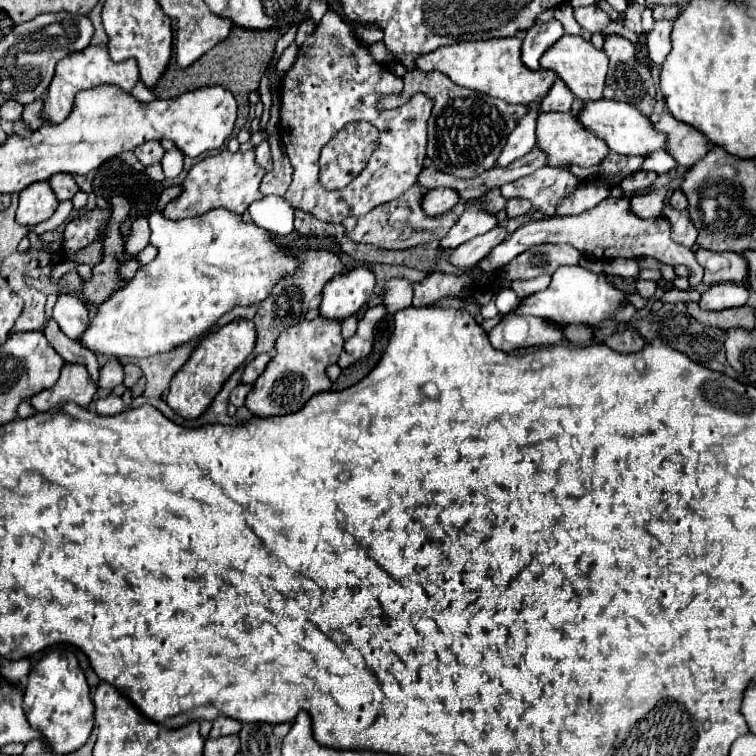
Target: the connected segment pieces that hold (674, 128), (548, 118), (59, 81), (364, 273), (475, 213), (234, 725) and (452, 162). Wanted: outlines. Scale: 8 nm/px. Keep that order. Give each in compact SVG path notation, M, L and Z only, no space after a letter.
M667 111L661 115L659 123L653 125L653 129L665 133L667 137L665 151L685 169L703 159L709 151L709 141L703 133L699 133L695 127L687 123L673 119Z
M575 99L573 109L569 113L539 113L537 119L537 149L541 149L547 155L549 167L569 167L569 165L581 165L581 167L593 167L603 161L603 157L609 153L609 147L605 141L589 133L581 127L577 121L577 113L581 109L581 99Z
M99 45L99 47L87 47L83 53L73 53L65 59L61 59L57 63L57 69L55 69L55 77L47 89L47 95L45 95L45 105L43 105L43 111L41 111L41 119L43 121L51 121L51 123L59 123L63 121L71 109L73 109L73 99L79 91L83 89L93 89L97 85L117 85L121 87L123 91L131 91L135 87L135 83L139 81L139 69L137 69L137 61L134 58L127 59L123 63L113 63L111 57L109 57L109 51L105 45Z
M355 267L345 275L337 275L323 289L319 315L325 319L347 319L369 301L373 289L375 275L367 267Z
M479 199L473 201L471 205L465 203L459 221L457 221L457 223L451 227L451 231L439 241L439 247L441 247L443 251L455 249L455 247L459 247L461 243L465 243L465 241L469 241L469 239L473 239L473 237L477 237L477 235L483 235L483 233L487 233L487 231L493 229L493 227L497 227L497 219L495 219L495 215L491 215L491 213L487 213L487 211L483 211L483 209L479 207Z
M219 717L213 721L213 729L209 733L209 739L217 739L217 737L225 737L225 735L235 735L239 733L241 723L233 721L229 717Z
M411 69L403 77L403 97L425 93L435 105L429 119L429 145L427 155L433 165L455 177L477 177L483 171L491 169L509 137L509 133L517 127L519 119L527 113L525 105L511 105L501 99L493 99L489 95L465 89L455 85L447 75L439 71L419 71Z

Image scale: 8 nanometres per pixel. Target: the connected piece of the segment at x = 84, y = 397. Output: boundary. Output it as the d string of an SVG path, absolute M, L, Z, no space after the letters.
M65 365L59 381L51 389L37 393L29 403L35 407L35 411L49 411L67 401L75 401L81 407L89 407L95 391L97 385L83 365Z

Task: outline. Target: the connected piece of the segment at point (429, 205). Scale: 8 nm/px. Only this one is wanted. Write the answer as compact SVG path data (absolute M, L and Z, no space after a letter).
M431 189L425 193L421 207L427 215L437 217L451 211L457 205L457 201L459 201L459 195L453 189Z

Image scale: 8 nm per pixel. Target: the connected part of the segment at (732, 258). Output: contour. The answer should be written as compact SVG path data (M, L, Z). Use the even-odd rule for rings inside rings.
M727 251L723 255L721 253L711 255L711 259L707 262L704 262L704 258L696 259L704 271L707 269L705 279L703 279L703 283L707 285L715 285L715 283L737 283L739 285L745 281L749 273L745 257L733 251Z

